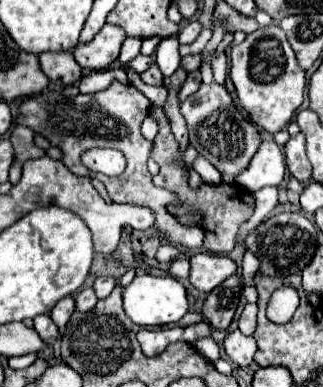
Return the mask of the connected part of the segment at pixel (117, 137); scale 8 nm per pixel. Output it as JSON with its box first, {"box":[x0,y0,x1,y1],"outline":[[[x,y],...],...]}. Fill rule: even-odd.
{"box":[19,82,179,240],"outline":[[[113,82],[107,90],[101,90],[97,94],[79,94],[75,98],[61,96],[59,90],[47,88],[45,92],[29,98],[21,104],[19,112],[21,118],[19,124],[25,124],[37,132],[41,132],[53,146],[65,152],[63,164],[79,176],[93,176],[101,180],[117,204],[137,204],[145,206],[155,214],[153,228],[157,234],[165,240],[165,206],[167,204],[179,204],[179,198],[175,192],[159,188],[153,184],[151,174],[147,170],[147,160],[151,156],[153,142],[145,140],[141,134],[141,122],[149,116],[151,102],[131,84],[119,84]],[[89,148],[117,148],[125,154],[127,168],[119,176],[105,176],[105,174],[93,174],[81,164],[81,154]]]}

